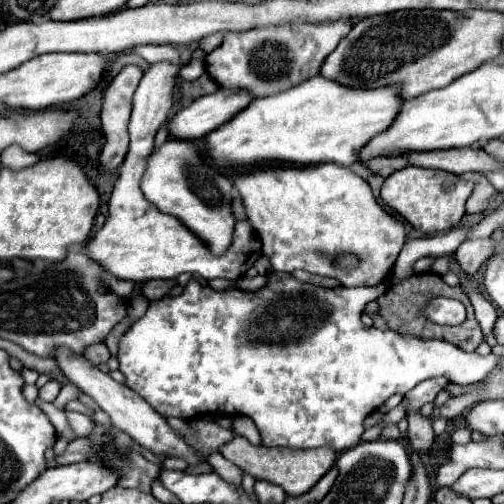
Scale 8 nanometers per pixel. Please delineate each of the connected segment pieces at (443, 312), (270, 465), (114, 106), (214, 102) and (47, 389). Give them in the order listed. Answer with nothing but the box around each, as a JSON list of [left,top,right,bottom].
[[429,299,465,325],[219,435,337,497],[101,65,141,171],[167,89,249,141],[39,381,61,403]]

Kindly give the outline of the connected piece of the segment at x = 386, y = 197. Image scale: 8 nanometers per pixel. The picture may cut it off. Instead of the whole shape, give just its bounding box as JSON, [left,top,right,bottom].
[381,167,473,233]

